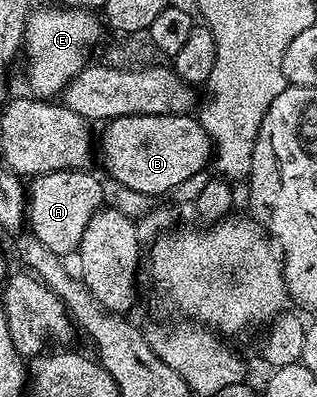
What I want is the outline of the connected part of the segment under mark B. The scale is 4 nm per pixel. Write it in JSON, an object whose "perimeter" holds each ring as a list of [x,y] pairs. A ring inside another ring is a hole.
{"perimeter":[[[172,113],[171,115],[127,115],[126,117],[117,117],[114,121],[108,122],[104,126],[105,134],[100,134],[99,137],[99,161],[105,164],[105,169],[114,177],[114,182],[117,185],[127,187],[131,191],[139,191],[145,193],[150,199],[157,199],[160,193],[169,193],[172,189],[181,189],[187,179],[191,179],[196,173],[205,173],[207,167],[205,164],[210,164],[211,158],[214,156],[215,150],[213,142],[209,140],[207,131],[202,127],[200,120],[196,116],[186,115],[184,113]]]}

